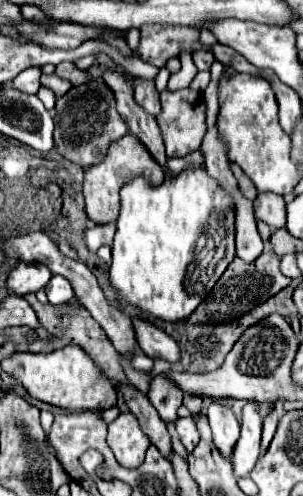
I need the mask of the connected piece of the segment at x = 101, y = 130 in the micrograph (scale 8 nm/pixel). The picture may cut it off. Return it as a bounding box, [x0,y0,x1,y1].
[54,81,128,169]

